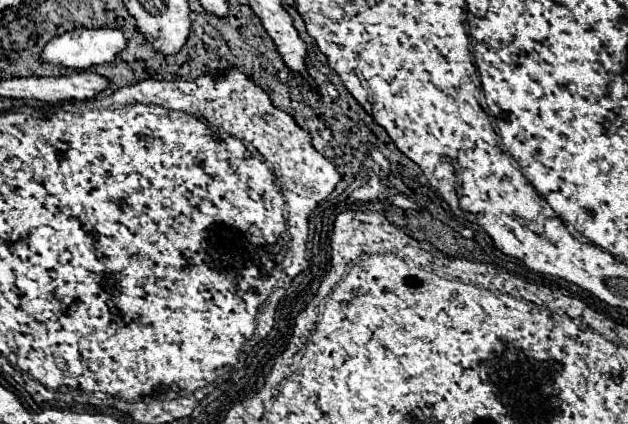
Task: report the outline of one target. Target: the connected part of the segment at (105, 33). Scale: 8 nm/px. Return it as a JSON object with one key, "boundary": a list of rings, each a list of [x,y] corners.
{"boundary":[[[81,27],[81,29],[73,29],[73,31],[67,31],[67,33],[51,39],[45,45],[45,49],[41,51],[39,59],[43,63],[83,71],[83,69],[89,69],[99,63],[109,63],[125,45],[127,45],[127,39],[121,29],[83,29]]]}

